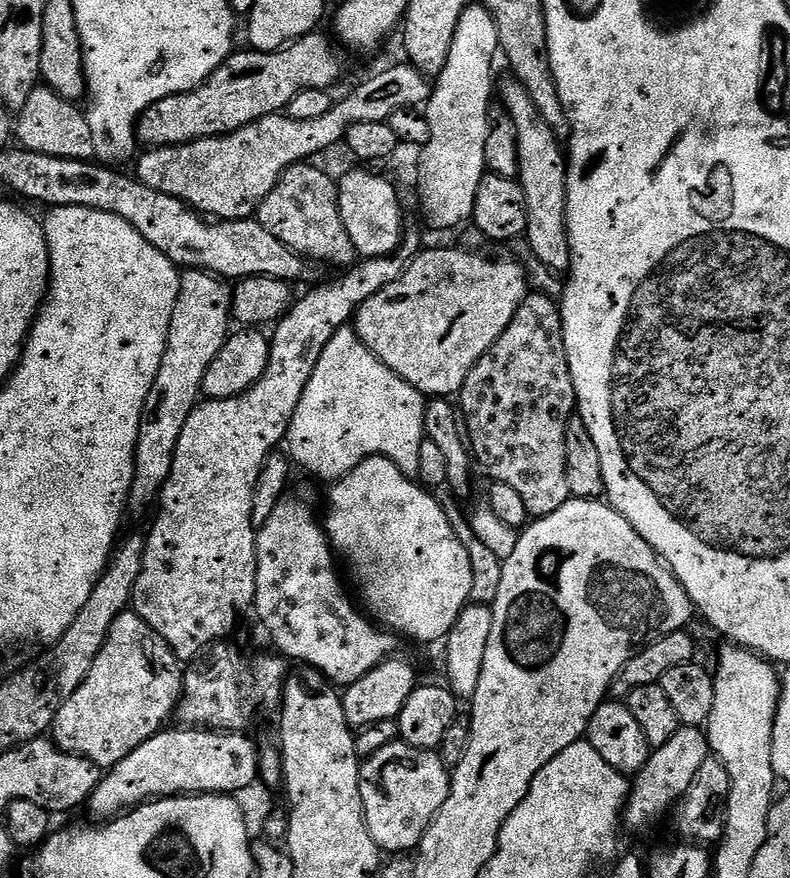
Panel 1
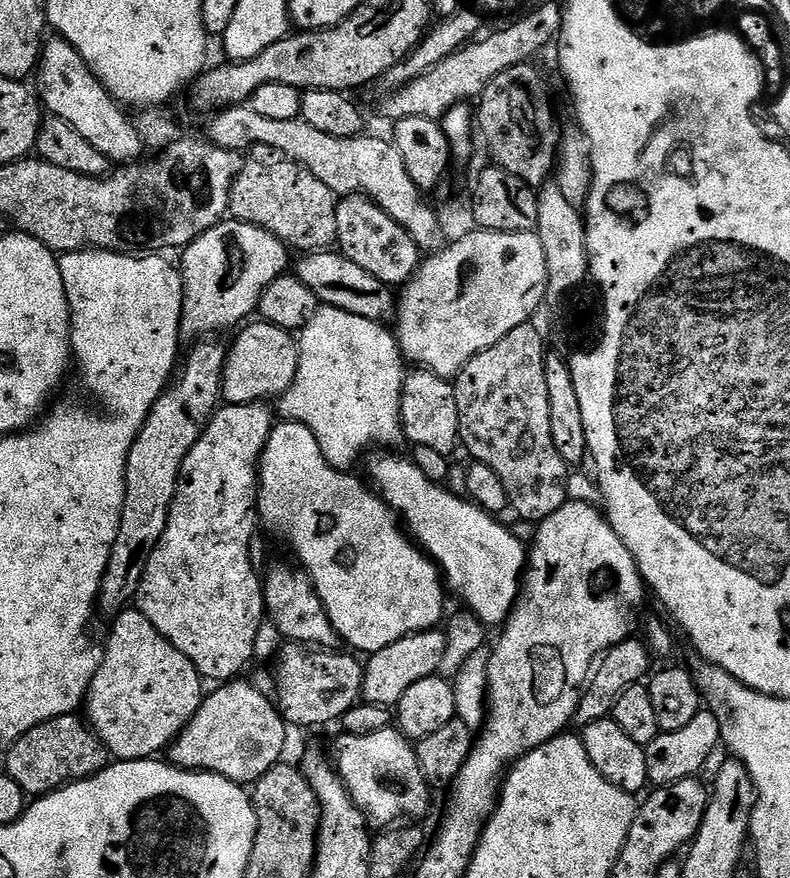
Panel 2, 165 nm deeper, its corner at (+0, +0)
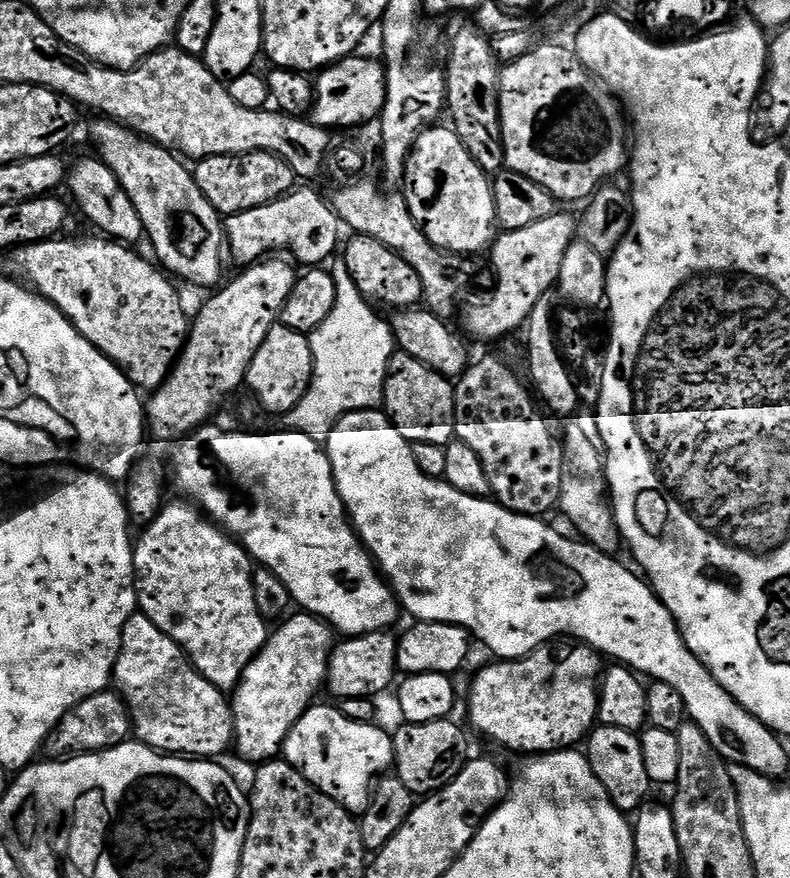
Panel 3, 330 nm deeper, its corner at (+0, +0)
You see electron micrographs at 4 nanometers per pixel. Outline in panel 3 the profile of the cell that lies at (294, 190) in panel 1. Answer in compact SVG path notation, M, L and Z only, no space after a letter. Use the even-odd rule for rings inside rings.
M245 152L243 156L211 156L199 161L195 167L198 190L202 190L210 206L214 206L214 210L224 218L274 202L288 195L298 184L292 167L280 157L271 156L269 152Z

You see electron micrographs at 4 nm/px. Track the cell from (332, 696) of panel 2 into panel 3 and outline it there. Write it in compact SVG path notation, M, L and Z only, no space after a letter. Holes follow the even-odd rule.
M391 631L367 632L361 636L350 636L340 641L332 649L328 663L327 691L336 695L337 701L346 698L380 698L380 695L393 687L398 676L398 640ZM396 676L396 677L395 677ZM392 679L393 684L392 684ZM392 684L392 685L391 685Z

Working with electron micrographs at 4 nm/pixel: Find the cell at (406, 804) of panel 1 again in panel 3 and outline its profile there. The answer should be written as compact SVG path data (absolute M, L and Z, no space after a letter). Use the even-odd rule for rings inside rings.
M319 704L306 709L290 730L282 749L283 759L347 812L363 813L377 779L393 767L392 737L379 728L379 723L354 722L343 716L339 707Z

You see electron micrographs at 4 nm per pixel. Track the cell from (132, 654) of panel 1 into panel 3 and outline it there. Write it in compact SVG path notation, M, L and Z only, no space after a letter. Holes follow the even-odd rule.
M137 614L132 616L128 619L126 626L122 630L120 653L116 659L116 670L114 673L114 688L115 691L120 693L121 698L128 703L128 715L132 718L132 730L135 739L139 741L139 743L146 745L147 748L155 748L157 752L185 758L220 758L220 755L222 755L227 748L229 751L229 749L233 747L236 727L234 726L232 705L229 697L225 695L221 689L211 684L210 681L192 665L192 661L188 659L186 653L182 651L169 636L162 634L162 630L158 630L158 626L154 626L154 622L150 622L150 618L146 615Z

